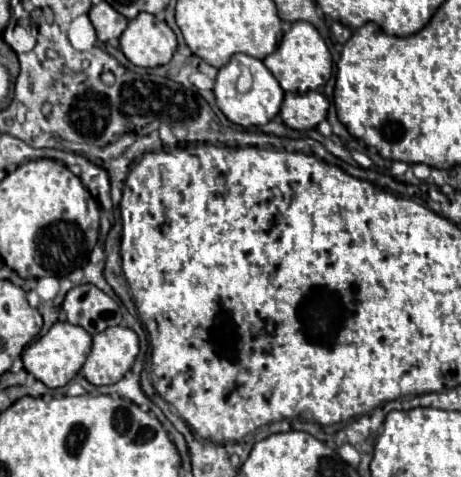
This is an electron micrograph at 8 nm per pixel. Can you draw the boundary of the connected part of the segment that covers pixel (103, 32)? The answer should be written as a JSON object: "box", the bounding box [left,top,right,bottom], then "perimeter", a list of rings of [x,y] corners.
{"box":[89,2,127,42],"perimeter":[[[99,2],[89,10],[89,20],[97,32],[97,38],[101,42],[107,42],[111,38],[119,38],[121,32],[127,28],[127,18],[121,16],[117,10],[113,10],[107,2]]]}

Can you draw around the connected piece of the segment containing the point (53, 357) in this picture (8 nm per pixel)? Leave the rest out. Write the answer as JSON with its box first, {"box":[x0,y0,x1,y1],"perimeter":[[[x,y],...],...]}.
{"box":[21,322,91,388],"perimeter":[[[55,322],[45,336],[37,338],[33,344],[25,348],[21,358],[25,370],[33,374],[39,382],[43,382],[47,388],[61,388],[81,370],[89,350],[91,350],[91,336],[81,326],[73,326],[69,322]]]}

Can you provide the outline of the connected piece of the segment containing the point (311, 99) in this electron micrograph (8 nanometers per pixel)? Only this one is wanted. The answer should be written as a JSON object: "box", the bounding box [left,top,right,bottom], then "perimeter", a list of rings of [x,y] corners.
{"box":[279,92,329,130],"perimeter":[[[287,92],[279,116],[293,130],[309,130],[325,120],[327,108],[329,102],[319,92],[309,92],[309,94]]]}

